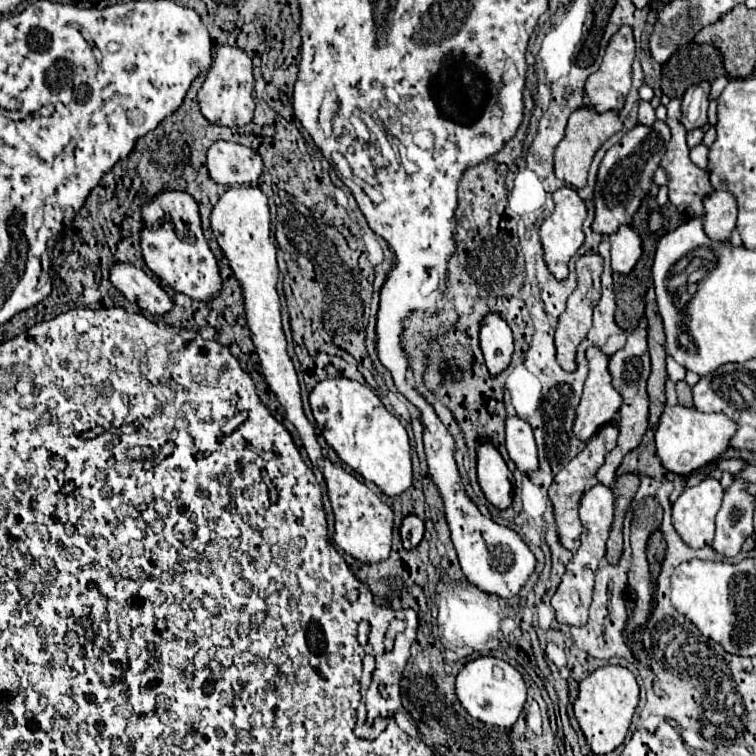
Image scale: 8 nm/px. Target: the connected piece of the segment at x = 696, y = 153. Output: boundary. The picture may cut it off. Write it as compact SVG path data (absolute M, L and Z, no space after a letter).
M704 144L694 146L694 148L690 150L690 160L692 160L698 168L708 170L708 146L704 146Z

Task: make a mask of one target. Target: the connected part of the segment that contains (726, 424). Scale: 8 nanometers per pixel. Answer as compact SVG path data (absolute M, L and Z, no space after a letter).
M674 406L674 408L666 408L658 430L656 430L656 452L662 460L662 464L680 476L688 476L694 470L704 468L706 464L718 460L724 450L730 446L730 438L736 432L736 422L732 418L728 418L726 414L716 414L716 412L700 412L696 408L688 408L688 406Z

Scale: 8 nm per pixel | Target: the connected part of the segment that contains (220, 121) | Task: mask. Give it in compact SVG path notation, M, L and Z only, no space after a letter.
M222 46L216 52L216 58L206 74L206 80L198 92L198 104L204 118L218 126L242 126L252 120L254 114L254 76L252 76L252 60L240 48Z

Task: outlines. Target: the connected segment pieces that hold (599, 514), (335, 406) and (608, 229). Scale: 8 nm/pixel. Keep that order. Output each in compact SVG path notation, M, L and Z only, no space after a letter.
M594 484L588 492L582 496L580 504L580 520L584 524L584 534L582 534L582 546L574 552L574 558L568 562L566 572L562 576L562 582L552 596L552 608L556 610L556 620L560 624L570 624L570 626L584 626L588 622L588 608L592 602L592 590L594 590L594 576L600 558L606 554L606 540L608 532L614 520L614 492L612 488L604 484Z
M348 378L322 380L310 394L310 408L326 442L364 480L374 482L386 496L400 496L412 486L408 432L368 386Z
M656 120L652 126L638 124L606 152L598 170L598 182L594 190L594 206L596 206L596 218L592 224L594 232L608 236L614 234L622 224L630 224L634 212L638 210L642 198L648 194L654 182L652 178L656 168L660 166L668 138L670 138L670 128L666 122Z

